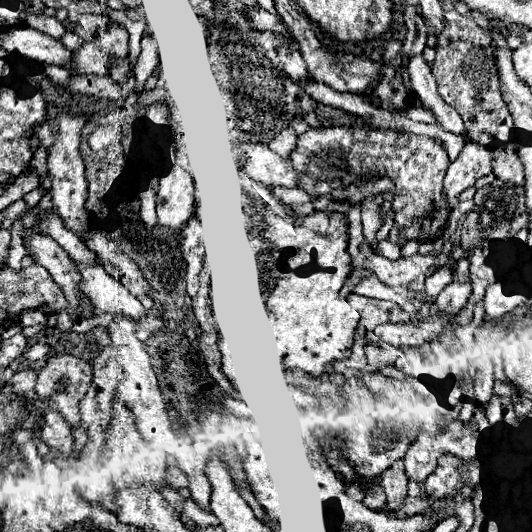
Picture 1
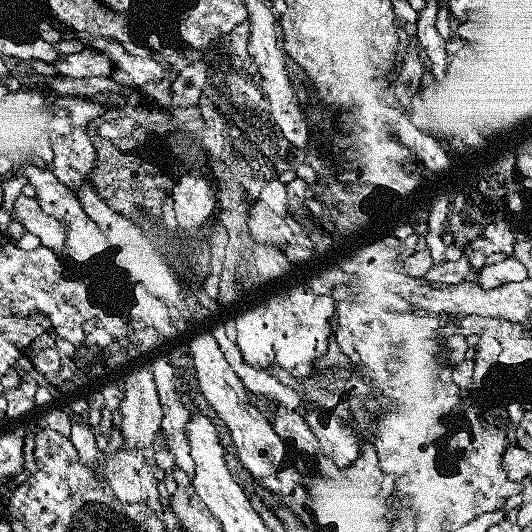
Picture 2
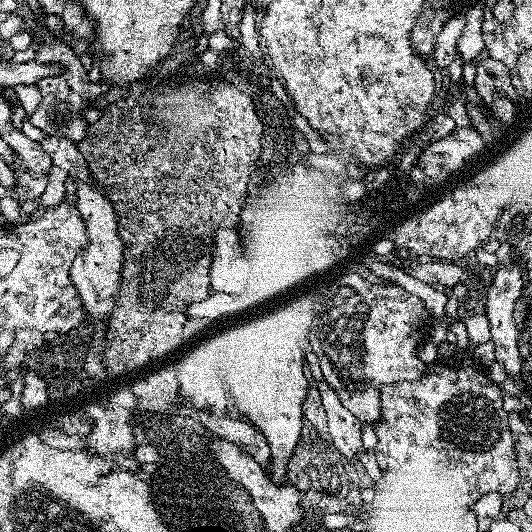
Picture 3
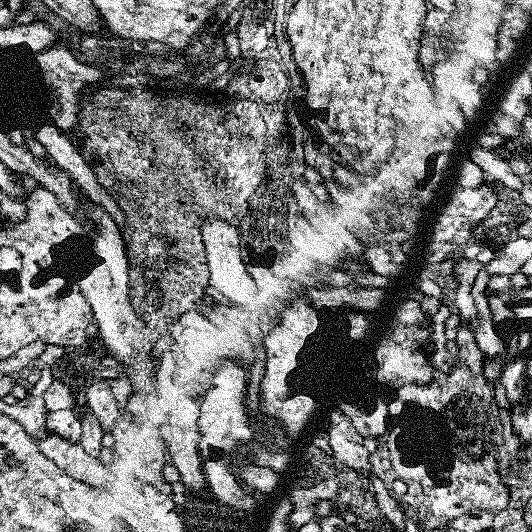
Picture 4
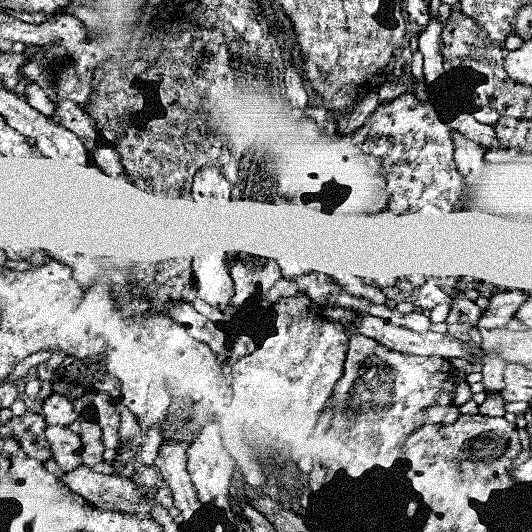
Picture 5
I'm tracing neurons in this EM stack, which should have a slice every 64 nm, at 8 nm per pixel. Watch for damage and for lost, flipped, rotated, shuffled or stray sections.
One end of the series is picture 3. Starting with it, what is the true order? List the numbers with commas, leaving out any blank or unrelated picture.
3, 4, 5, 2, 1

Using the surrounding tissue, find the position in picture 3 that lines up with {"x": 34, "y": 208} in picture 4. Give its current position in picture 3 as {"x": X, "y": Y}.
{"x": 43, "y": 216}

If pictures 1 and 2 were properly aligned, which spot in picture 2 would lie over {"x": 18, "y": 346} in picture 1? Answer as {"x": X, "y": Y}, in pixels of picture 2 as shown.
{"x": 55, "y": 356}

